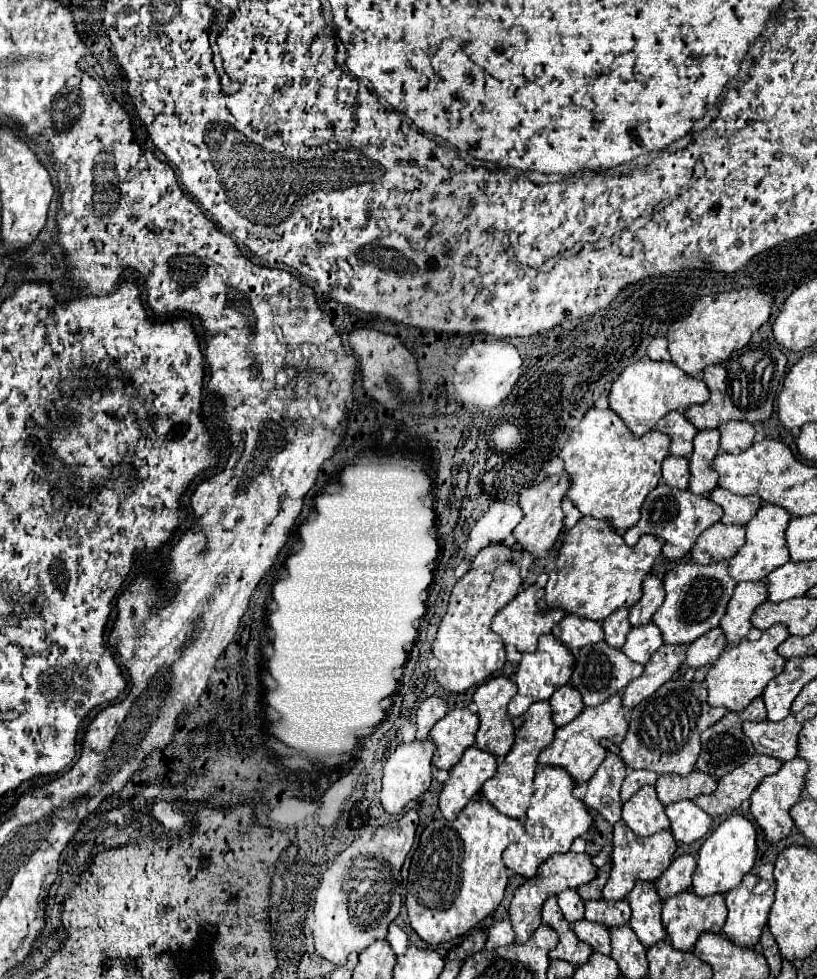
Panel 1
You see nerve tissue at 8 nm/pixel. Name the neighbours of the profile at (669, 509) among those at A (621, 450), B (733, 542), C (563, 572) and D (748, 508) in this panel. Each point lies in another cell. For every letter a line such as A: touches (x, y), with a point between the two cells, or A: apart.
A: touches (643, 505)
B: touches (702, 533)
C: touches (641, 535)
D: touches (717, 504)

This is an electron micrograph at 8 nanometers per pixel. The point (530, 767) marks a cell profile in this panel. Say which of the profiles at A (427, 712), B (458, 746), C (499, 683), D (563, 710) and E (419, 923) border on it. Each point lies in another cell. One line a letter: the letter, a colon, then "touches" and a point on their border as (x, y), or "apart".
A: apart
B: apart
C: touches (514, 739)
D: touches (552, 714)
E: touches (499, 810)

